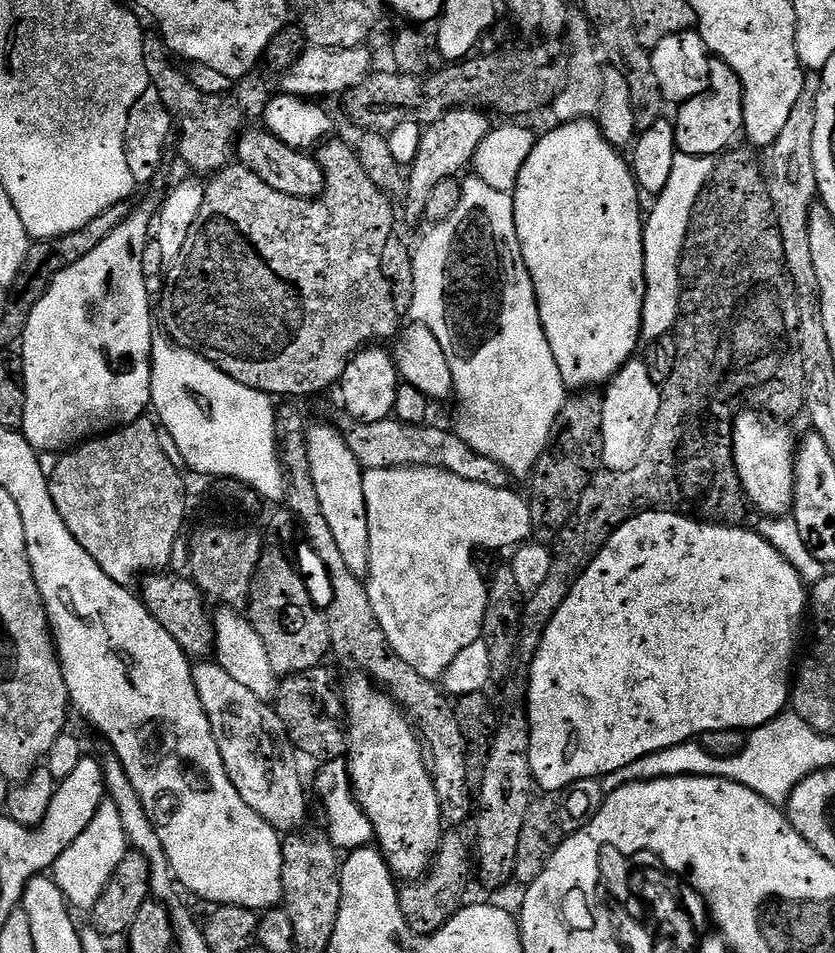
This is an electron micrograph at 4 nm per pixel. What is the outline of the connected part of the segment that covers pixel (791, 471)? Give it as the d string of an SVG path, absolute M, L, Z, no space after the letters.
M744 410L748 412L742 413L742 411L735 417L732 425L732 457L736 463L736 473L738 478L742 482L744 487L744 494L748 497L748 503L753 509L756 508L760 511L761 517L787 517L791 513L793 500L795 498L795 486L796 486L796 455L798 453L798 440L797 437L792 437L792 432L787 428L787 423L781 422L779 419L773 418L771 415L765 414L760 410Z

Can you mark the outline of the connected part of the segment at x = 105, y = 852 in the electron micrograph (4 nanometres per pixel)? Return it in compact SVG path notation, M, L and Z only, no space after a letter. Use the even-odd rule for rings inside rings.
M106 798L98 806L98 814L94 814L90 826L86 826L86 830L82 830L82 834L74 838L72 845L57 858L54 865L54 879L68 904L76 910L91 910L98 898L102 898L102 890L106 890L114 870L118 870L129 850L130 845L126 830L122 830L118 806L114 806L114 802Z

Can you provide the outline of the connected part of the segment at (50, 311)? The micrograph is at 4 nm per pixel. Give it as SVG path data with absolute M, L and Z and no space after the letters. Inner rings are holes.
M144 200L136 207L133 207L132 213L114 230L95 250L90 250L74 266L62 270L58 278L48 288L48 292L30 310L30 322L26 322L24 339L18 348L18 355L24 361L24 393L26 394L26 414L24 415L24 427L22 435L30 442L30 446L35 448L37 453L56 452L63 454L77 446L97 437L103 436L115 429L117 426L132 424L145 415L144 411L149 411L152 402L152 342L154 333L152 333L152 324L154 328L154 300L148 297L149 277L144 274L142 258L146 254L146 246L150 242L148 236L148 227L153 227L154 217L158 212L158 204L152 200Z

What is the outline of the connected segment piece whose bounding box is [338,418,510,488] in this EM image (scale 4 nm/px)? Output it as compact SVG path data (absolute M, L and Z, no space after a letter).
M344 418L338 424L344 433L344 440L350 446L354 458L358 458L361 468L367 470L378 468L437 468L443 472L454 474L458 478L466 478L466 482L482 482L495 488L509 487L510 477L502 466L466 446L455 431L444 428L432 428L428 424L403 424L401 420L389 418L378 422L366 422Z

